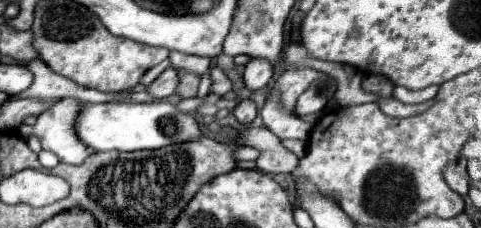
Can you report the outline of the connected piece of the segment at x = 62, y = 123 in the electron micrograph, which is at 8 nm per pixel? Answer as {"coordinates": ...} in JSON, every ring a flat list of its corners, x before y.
{"coordinates":[[63,97,51,109,43,111,33,127,23,125,19,133,23,137,37,135,43,149,53,151,59,161,81,165,91,153,95,153,95,149,87,149,87,145,75,137,75,117,79,115,81,105,83,103,75,97]]}

